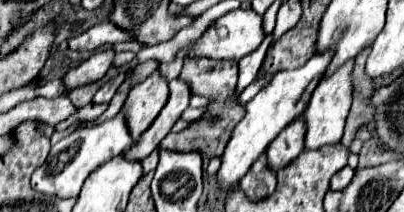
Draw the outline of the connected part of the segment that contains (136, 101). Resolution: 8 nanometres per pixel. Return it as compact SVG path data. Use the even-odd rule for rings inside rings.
M154 70L146 80L142 80L130 90L128 100L124 102L124 112L134 140L138 140L144 130L148 130L148 126L154 122L166 102L168 80L160 74L160 70Z

